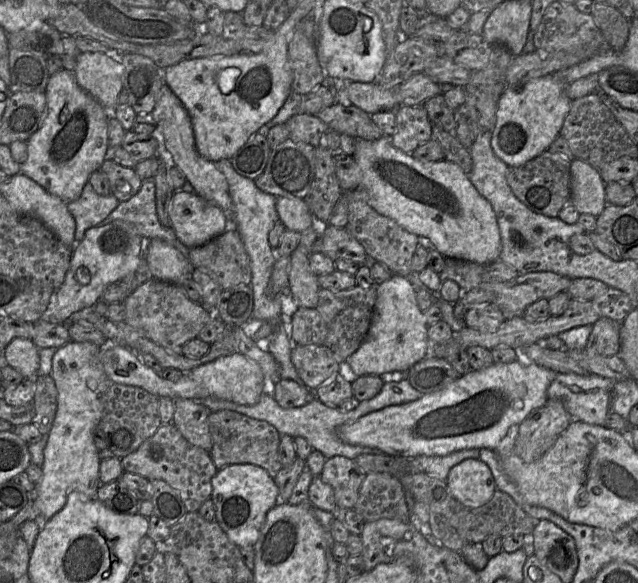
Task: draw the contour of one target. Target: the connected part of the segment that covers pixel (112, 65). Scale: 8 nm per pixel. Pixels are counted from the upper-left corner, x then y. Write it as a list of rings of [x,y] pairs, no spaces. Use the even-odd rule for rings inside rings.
[[[80,53],[73,70],[78,85],[103,108],[115,106],[123,89],[124,67],[106,53]]]

